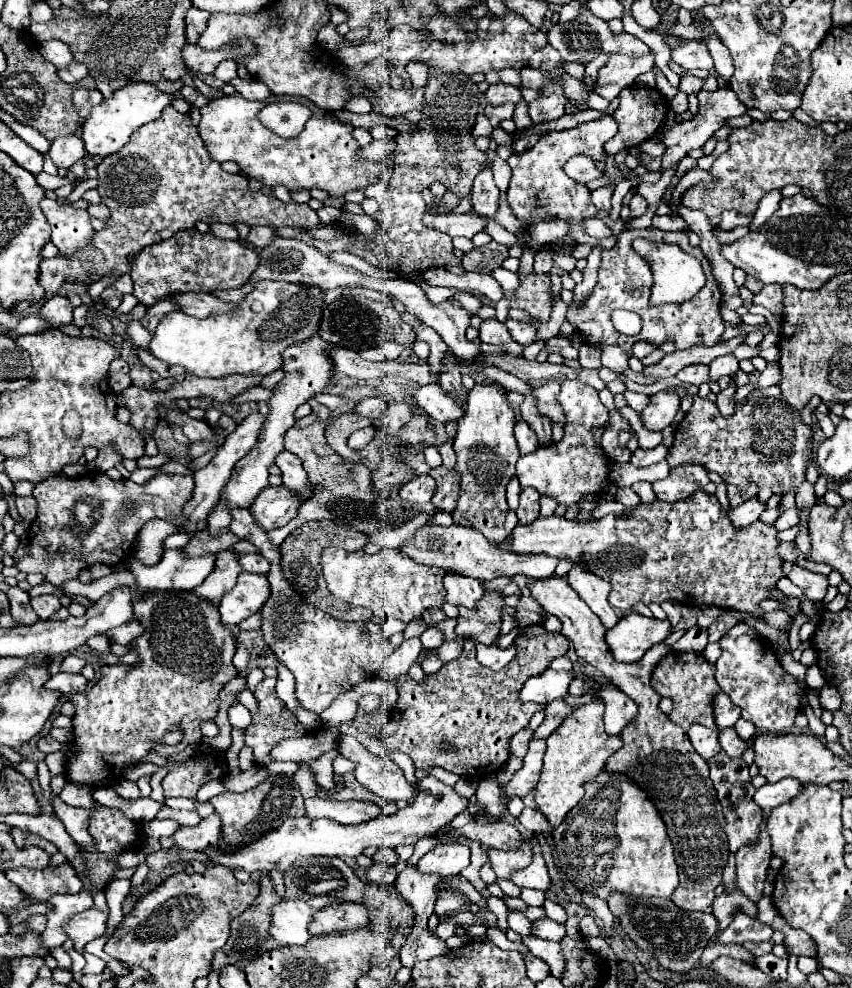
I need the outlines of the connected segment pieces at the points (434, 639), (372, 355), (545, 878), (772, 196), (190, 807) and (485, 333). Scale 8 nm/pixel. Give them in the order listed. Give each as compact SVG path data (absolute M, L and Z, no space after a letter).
M429 627L419 639L421 639L423 645L441 645L445 641L443 639L443 633L437 627Z
M383 341L381 345L373 347L373 349L367 349L367 351L361 351L361 355L369 361L395 361L401 353L403 353L403 345L395 343L395 341Z
M535 835L531 839L531 847L533 847L533 861L531 861L531 865L527 869L517 871L513 875L513 883L517 887L531 887L531 889L547 893L551 889L551 879L549 879L547 865L545 865L545 859L541 855L541 847L539 847Z
M769 191L767 197L763 197L759 201L759 209L755 211L755 217L753 217L753 225L749 227L751 231L757 231L777 209L779 209L779 201L781 201L781 191Z
M166 798L165 805L172 809L177 810L187 810L187 811L196 811L195 800L187 798Z
M489 319L481 323L481 335L479 339L483 343L493 343L493 345L501 345L507 349L507 353L513 353L515 357L523 353L523 347L519 343L515 343L505 327L505 323L497 321L497 319Z

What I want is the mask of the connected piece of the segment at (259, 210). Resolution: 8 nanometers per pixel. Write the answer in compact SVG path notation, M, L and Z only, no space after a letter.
M173 107L165 109L165 113L161 113L157 121L151 121L141 129L137 129L121 151L111 153L97 165L97 173L99 173L97 191L101 195L101 203L109 207L111 215L109 219L105 219L105 229L97 231L91 239L91 245L81 249L75 257L57 255L53 259L41 261L41 285L51 295L57 295L65 283L77 283L89 287L91 283L97 283L109 275L127 275L129 273L127 257L131 253L137 253L151 243L163 241L181 229L191 229L197 221L209 225L241 221L247 225L275 225L275 227L289 225L303 229L315 229L319 225L319 217L309 205L299 205L293 201L283 203L273 195L263 195L261 191L253 191L249 187L247 177L225 173L221 165L217 165L211 157L207 157L203 141L199 137L197 127L191 123L191 117L175 111Z

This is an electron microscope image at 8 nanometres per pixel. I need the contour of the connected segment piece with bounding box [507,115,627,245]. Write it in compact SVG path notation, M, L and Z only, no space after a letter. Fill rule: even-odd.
M609 115L597 121L589 121L589 123L581 123L575 129L569 131L551 131L547 133L543 139L539 139L539 143L535 143L531 149L509 157L509 167L511 167L511 181L509 181L509 191L507 191L507 201L515 213L515 217L519 221L523 221L525 227L537 225L537 223L547 223L547 221L555 221L555 219L563 219L569 223L569 237L575 243L593 243L593 237L583 233L583 227L579 225L581 219L587 217L601 217L607 227L619 235L621 231L627 229L627 221L625 219L617 219L613 221L609 217L609 211L601 211L591 203L591 193L585 185L573 181L567 177L567 173L563 171L563 165L567 163L569 157L573 155L585 155L594 162L607 159L605 151L603 151L603 143L609 141L611 137L615 137L617 133L617 121Z

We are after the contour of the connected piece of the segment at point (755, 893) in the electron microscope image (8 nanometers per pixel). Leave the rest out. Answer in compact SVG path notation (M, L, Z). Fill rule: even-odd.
M765 823L761 825L761 841L753 849L741 849L737 859L737 881L735 889L741 891L749 901L759 901L763 895L763 883L767 867L771 861L771 839L765 833Z

